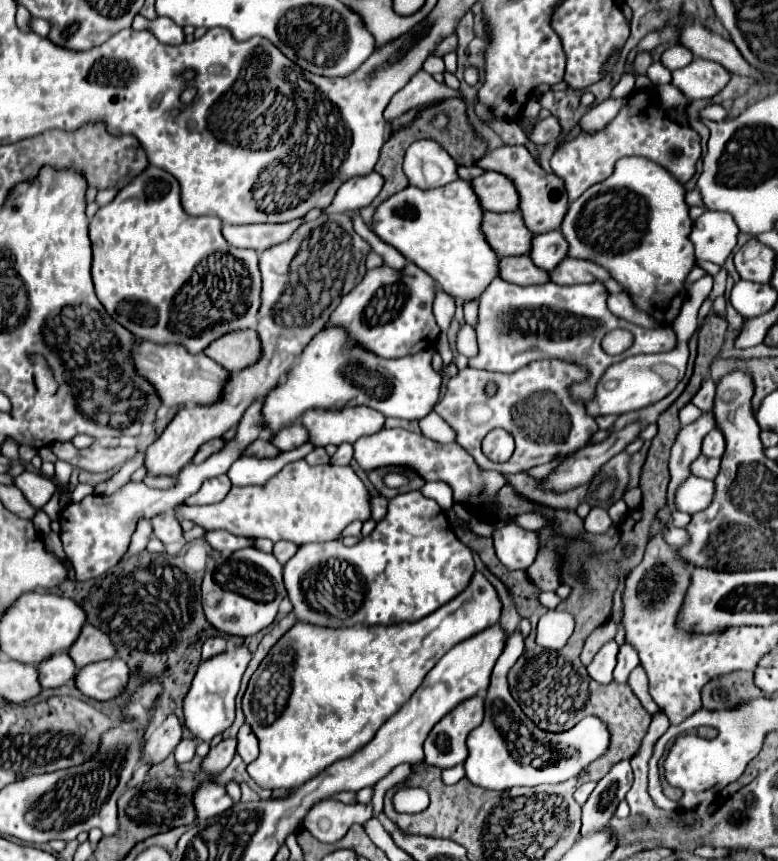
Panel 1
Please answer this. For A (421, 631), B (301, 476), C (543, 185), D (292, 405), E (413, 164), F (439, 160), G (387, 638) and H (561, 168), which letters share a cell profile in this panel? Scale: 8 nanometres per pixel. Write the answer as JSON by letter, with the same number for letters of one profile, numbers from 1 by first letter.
{"A":1,"B":2,"C":3,"D":4,"E":5,"F":5,"G":1,"H":6}

